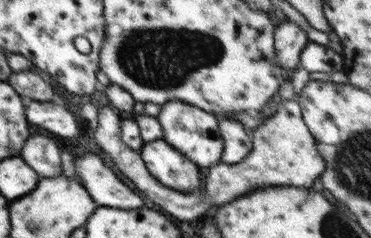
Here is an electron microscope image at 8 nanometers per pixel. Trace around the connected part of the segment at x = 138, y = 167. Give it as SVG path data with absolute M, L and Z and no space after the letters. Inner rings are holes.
M99 99L98 108L99 124L93 134L96 135L96 143L98 143L96 147L102 147L104 153L108 154L114 161L116 169L130 179L152 203L156 203L162 211L166 211L172 217L178 217L182 221L192 221L198 215L204 215L210 207L226 205L226 203L238 199L240 195L246 195L246 193L262 189L262 187L270 187L270 185L312 187L314 179L318 179L322 175L322 171L326 170L326 162L318 153L314 136L305 124L298 101L296 99L292 101L282 100L264 113L260 126L252 133L254 149L244 161L232 165L219 162L206 170L204 190L188 193L188 195L178 193L152 177L139 152L130 149L121 140L122 119L116 113L116 109L101 99Z

